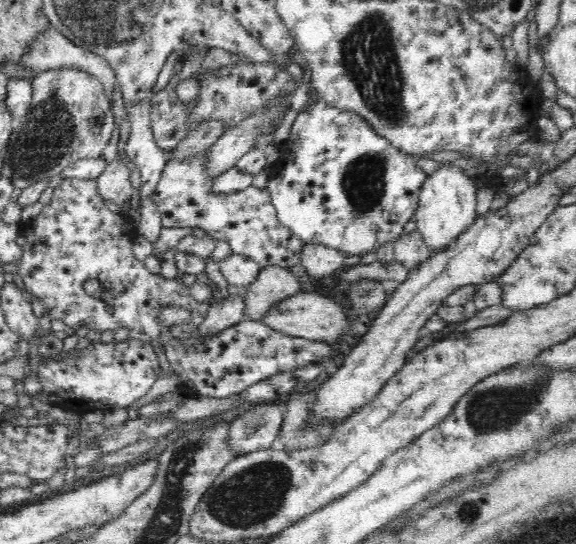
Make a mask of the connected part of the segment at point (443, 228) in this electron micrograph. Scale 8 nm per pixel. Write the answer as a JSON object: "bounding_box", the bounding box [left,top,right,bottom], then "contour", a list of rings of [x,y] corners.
{"bounding_box":[414,163,478,255],"contour":[[[444,163],[427,177],[420,193],[420,203],[414,214],[416,231],[433,255],[449,250],[471,225],[478,219],[477,190],[463,170],[453,164]]]}

